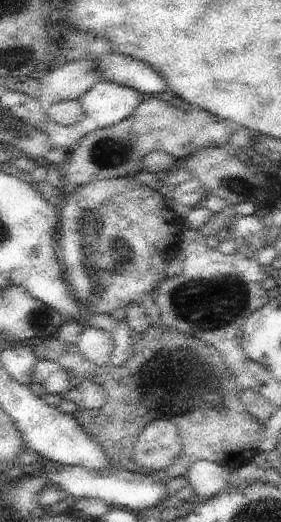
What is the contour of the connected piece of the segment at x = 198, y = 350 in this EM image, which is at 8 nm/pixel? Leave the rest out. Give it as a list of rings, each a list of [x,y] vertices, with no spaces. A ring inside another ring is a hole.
[[[150,326],[143,333],[131,330],[131,334],[133,355],[121,367],[112,363],[101,366],[89,361],[75,344],[57,335],[48,337],[33,348],[39,360],[57,362],[72,374],[78,384],[88,379],[96,381],[106,391],[103,407],[98,411],[82,409],[77,414],[77,420],[110,454],[110,467],[152,475],[167,483],[176,476],[186,476],[196,461],[212,461],[227,466],[233,472],[260,453],[265,426],[244,408],[242,390],[221,352],[175,328]],[[154,419],[173,422],[183,444],[177,461],[161,471],[148,470],[131,459],[137,438]]]

